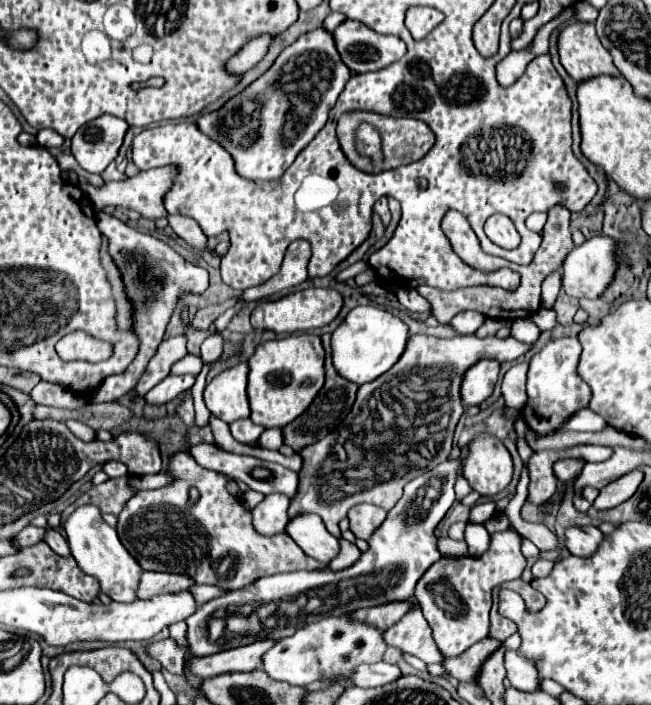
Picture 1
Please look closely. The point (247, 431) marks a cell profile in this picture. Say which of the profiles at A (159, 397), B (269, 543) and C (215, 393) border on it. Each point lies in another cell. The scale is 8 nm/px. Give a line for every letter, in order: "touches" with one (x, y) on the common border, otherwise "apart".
A: apart
B: apart
C: touches (239, 418)

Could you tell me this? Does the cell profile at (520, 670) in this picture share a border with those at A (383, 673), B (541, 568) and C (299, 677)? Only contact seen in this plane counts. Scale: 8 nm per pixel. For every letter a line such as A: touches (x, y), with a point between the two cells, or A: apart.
A: apart
B: apart
C: apart

